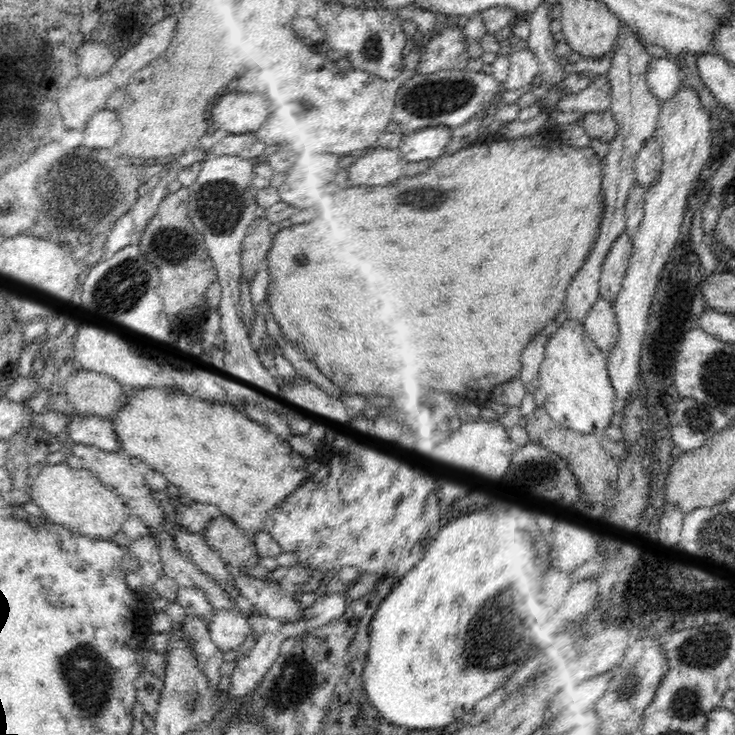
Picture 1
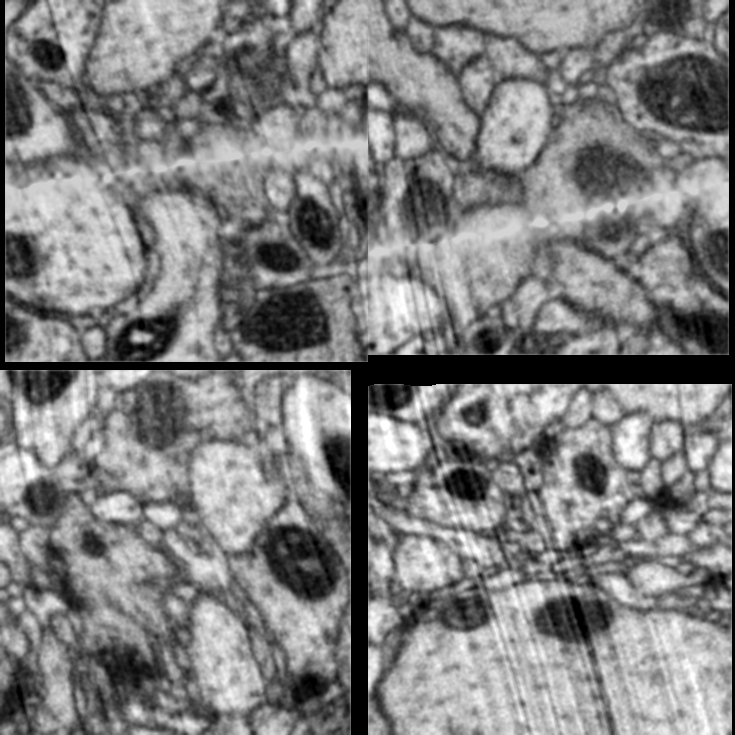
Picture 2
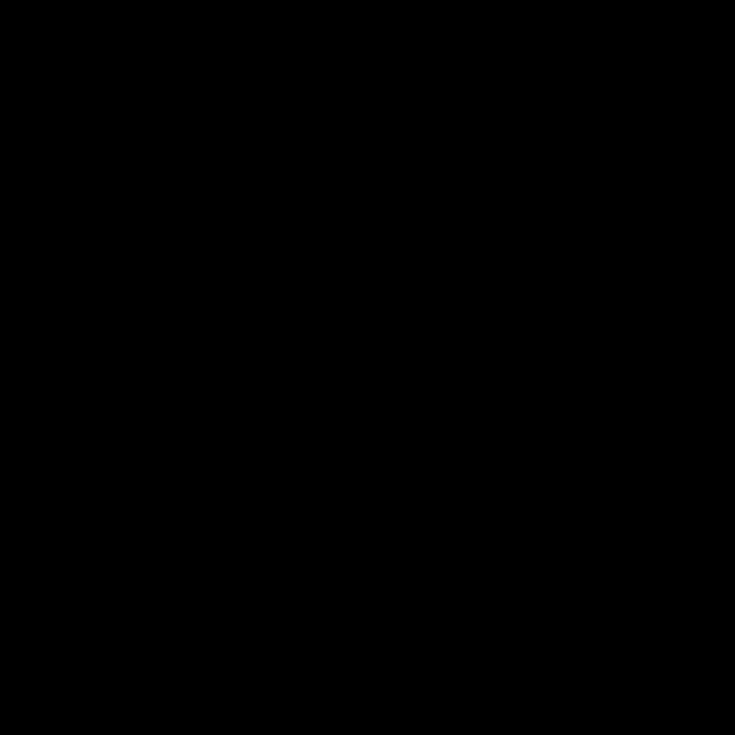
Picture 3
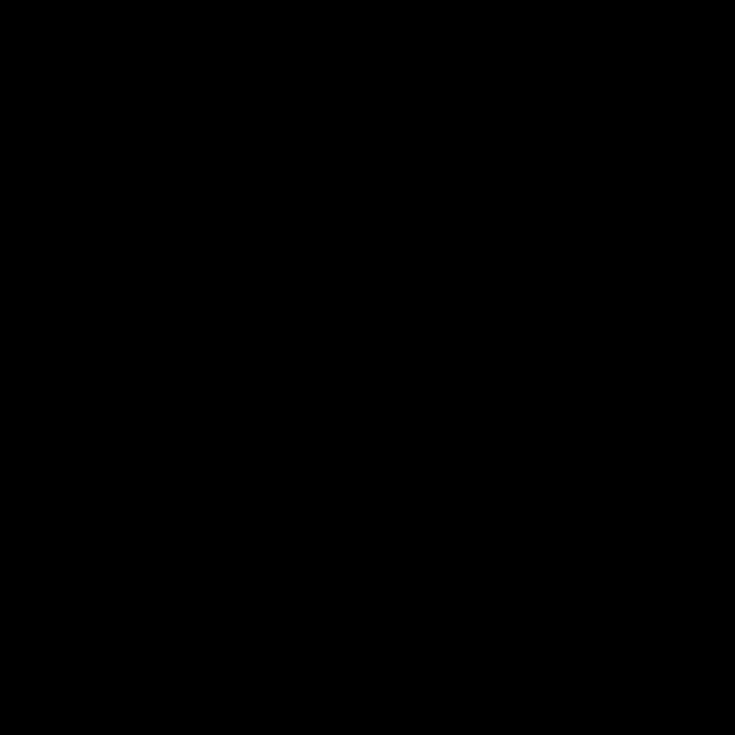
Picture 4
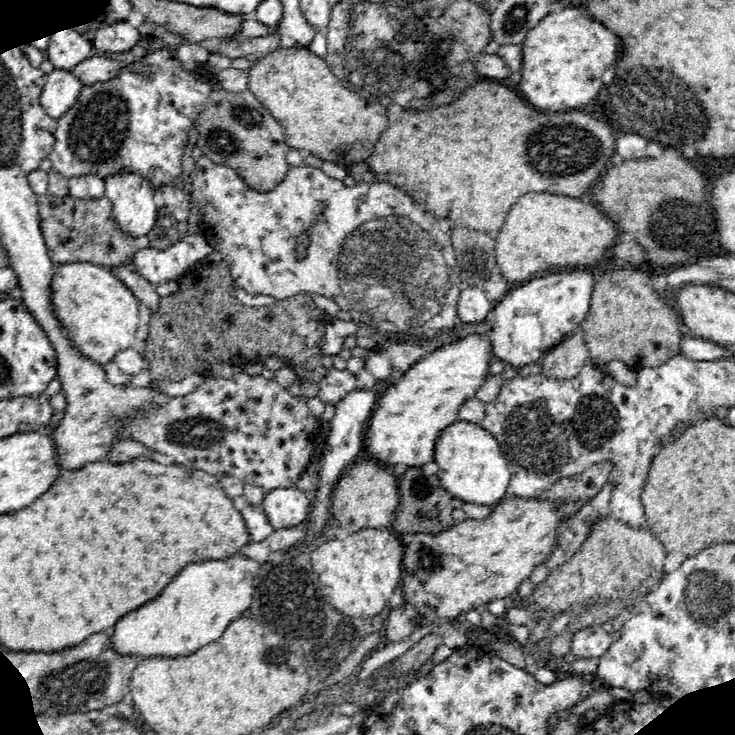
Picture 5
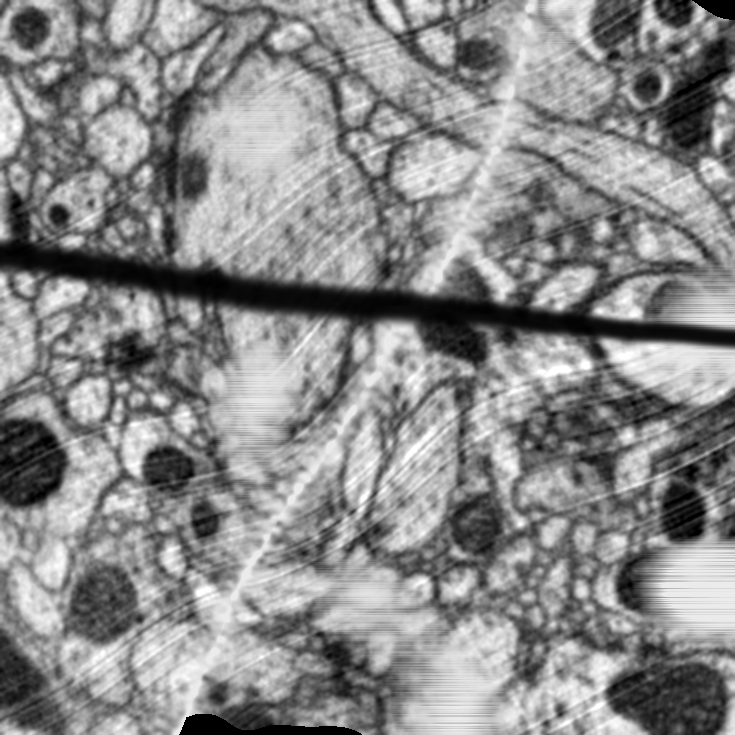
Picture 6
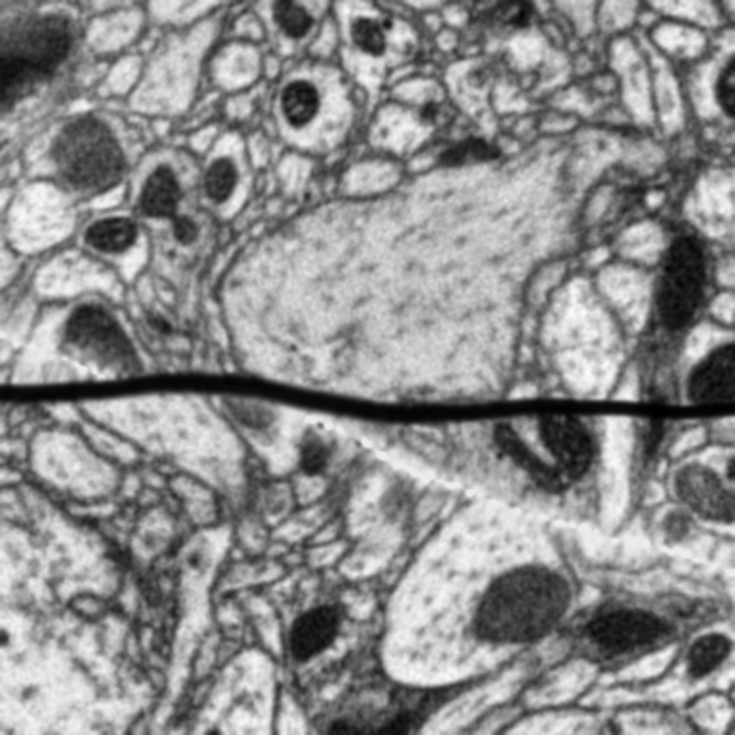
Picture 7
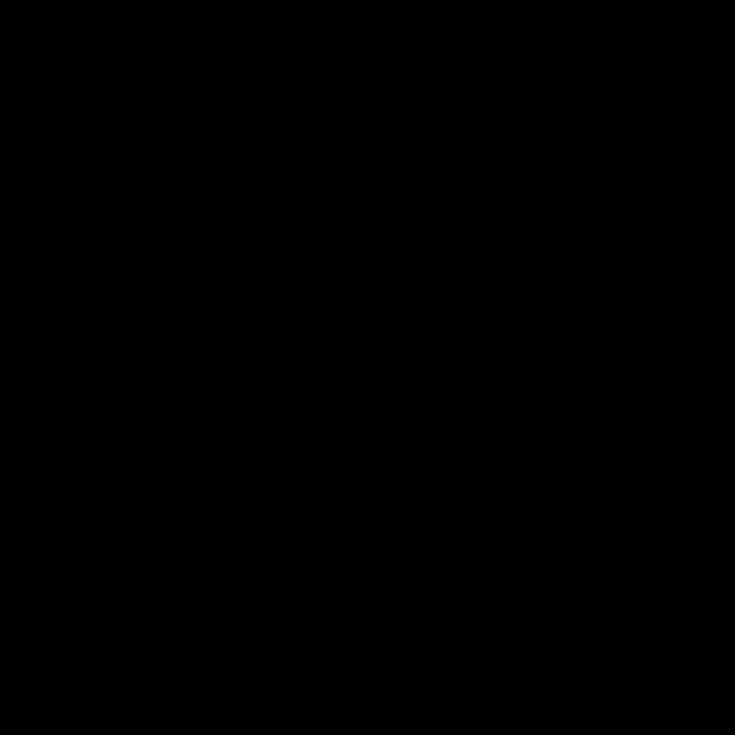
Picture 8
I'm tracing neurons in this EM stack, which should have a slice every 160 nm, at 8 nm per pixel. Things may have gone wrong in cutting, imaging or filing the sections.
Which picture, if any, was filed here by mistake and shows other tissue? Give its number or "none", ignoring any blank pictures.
5

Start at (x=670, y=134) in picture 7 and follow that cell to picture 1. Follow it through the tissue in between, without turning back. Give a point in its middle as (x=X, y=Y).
(x=664, y=79)

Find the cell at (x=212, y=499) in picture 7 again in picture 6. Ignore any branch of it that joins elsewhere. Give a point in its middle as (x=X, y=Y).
(x=578, y=488)

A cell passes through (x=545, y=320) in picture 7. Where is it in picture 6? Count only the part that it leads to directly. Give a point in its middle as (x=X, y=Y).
(x=426, y=165)

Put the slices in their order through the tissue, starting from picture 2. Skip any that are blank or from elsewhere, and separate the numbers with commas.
2, 6, 1, 7

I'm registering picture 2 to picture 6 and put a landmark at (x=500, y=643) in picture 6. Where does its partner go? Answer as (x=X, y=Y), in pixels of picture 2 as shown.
(x=346, y=50)

